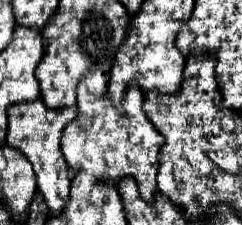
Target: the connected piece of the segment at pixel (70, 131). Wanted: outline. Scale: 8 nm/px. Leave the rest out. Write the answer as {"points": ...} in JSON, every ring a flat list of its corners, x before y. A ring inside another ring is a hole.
{"points":[[85,81,79,83,77,89,77,119,69,123,63,129,61,139,61,151,65,153,65,159,69,167,76,171,95,173,93,177,99,179,123,179,133,177,139,185,139,193,145,201,153,199,153,193,157,189,157,169,159,169,159,149,163,145,161,133,153,127,153,123,143,113,143,93,137,89,137,85,129,85,125,91,125,101,121,103,121,109,109,101,107,95,93,97,93,93,87,91]]}

